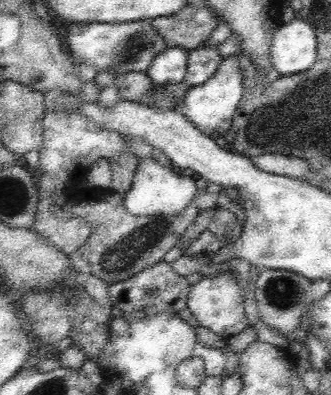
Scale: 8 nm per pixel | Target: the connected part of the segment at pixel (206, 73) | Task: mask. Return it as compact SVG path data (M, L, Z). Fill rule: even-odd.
M211 40L193 48L187 54L187 72L183 81L189 88L205 83L217 72L223 59L217 44Z

